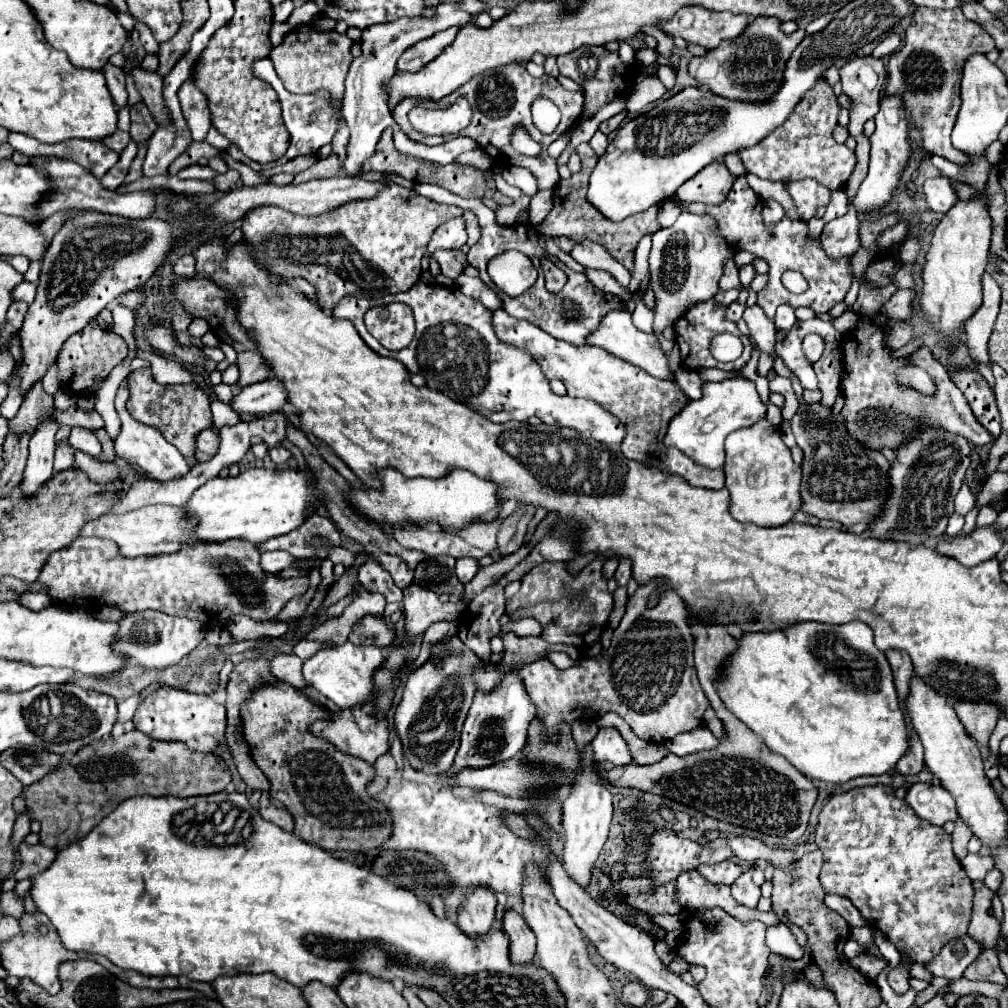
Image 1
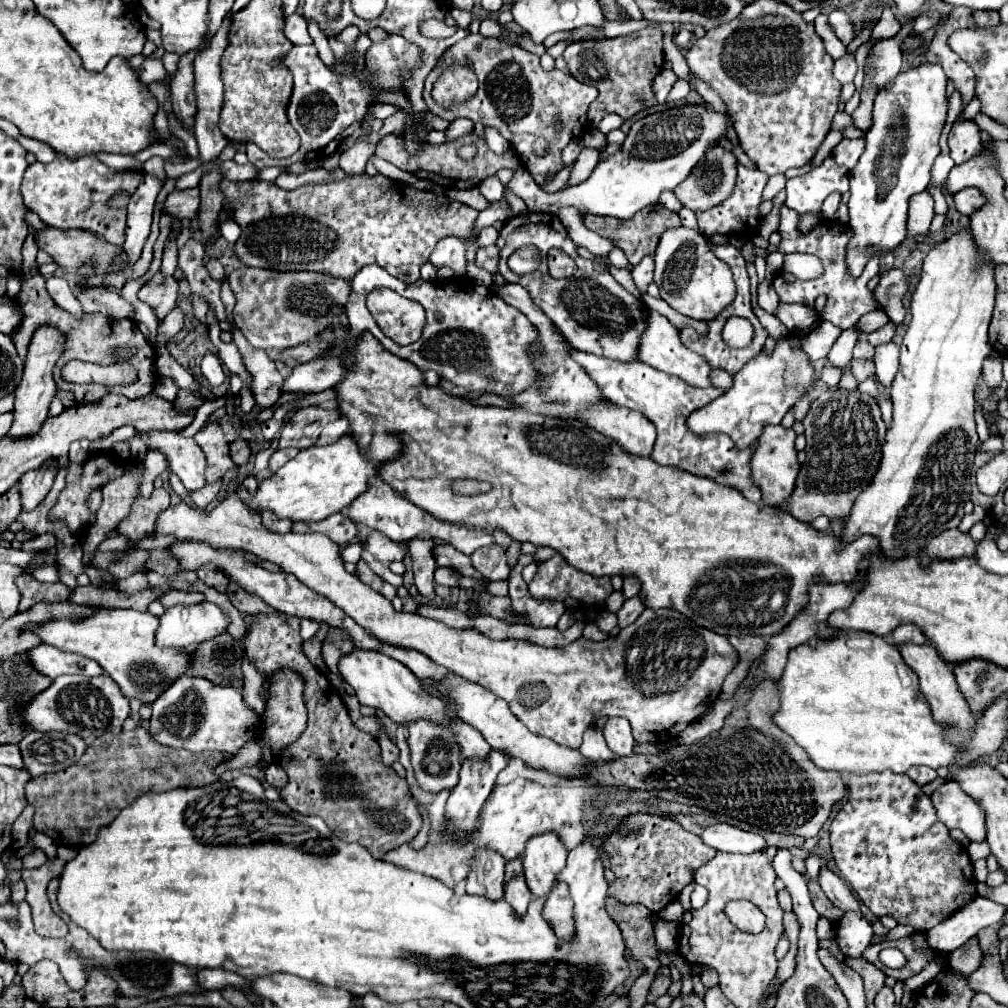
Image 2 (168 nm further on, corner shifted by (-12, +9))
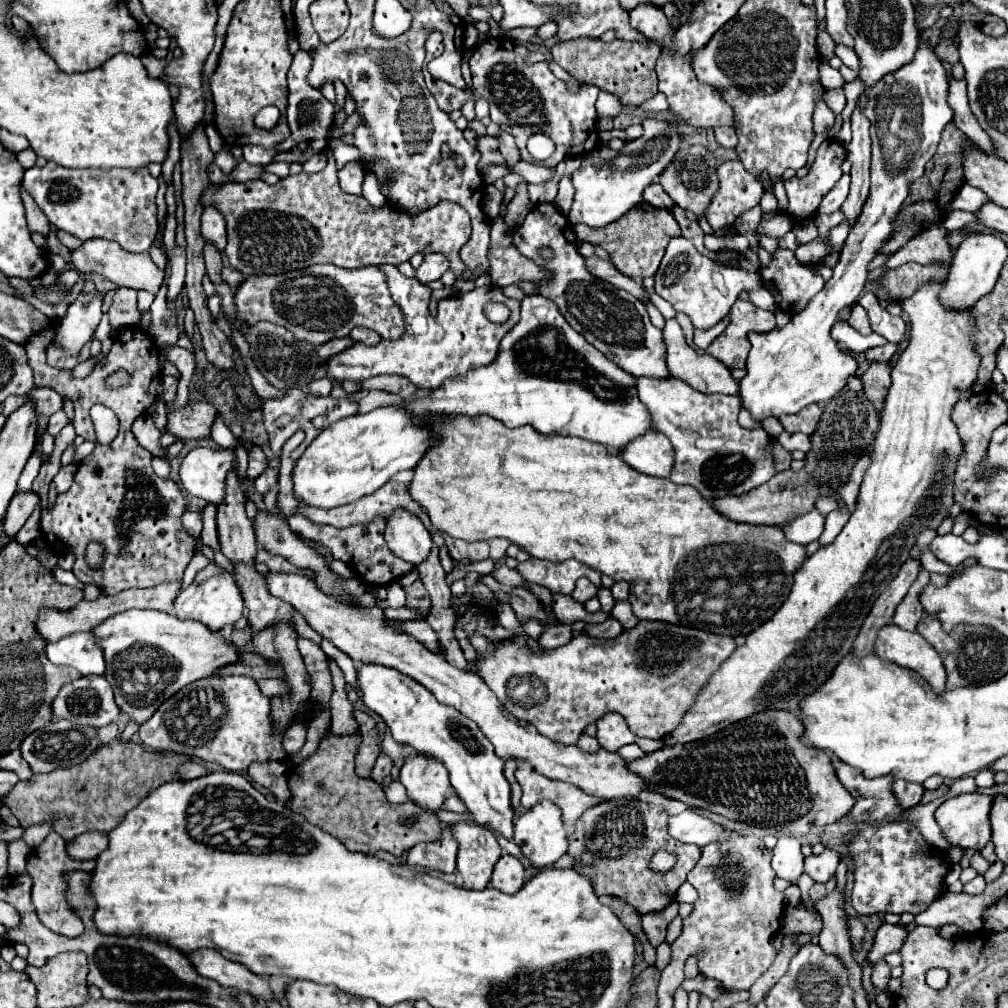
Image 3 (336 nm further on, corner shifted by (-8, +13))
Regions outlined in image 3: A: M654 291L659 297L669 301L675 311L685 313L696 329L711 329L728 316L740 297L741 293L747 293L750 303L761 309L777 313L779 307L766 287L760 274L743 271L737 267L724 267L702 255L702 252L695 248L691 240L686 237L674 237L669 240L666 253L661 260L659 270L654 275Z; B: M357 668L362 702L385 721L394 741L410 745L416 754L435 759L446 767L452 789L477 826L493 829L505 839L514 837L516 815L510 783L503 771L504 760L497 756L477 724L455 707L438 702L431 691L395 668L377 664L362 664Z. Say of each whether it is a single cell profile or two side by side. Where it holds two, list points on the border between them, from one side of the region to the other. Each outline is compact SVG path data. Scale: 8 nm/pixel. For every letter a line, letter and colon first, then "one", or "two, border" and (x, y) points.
A: one
B: one

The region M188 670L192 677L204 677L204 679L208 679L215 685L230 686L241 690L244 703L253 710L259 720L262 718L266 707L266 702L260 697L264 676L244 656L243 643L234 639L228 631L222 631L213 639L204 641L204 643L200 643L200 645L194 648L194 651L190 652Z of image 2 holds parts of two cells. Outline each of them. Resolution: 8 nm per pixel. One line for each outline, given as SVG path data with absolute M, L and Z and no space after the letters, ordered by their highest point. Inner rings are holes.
M222 631L213 639L200 643L194 648L194 651L190 652L189 674L192 677L204 677L215 685L230 686L240 690L244 681L243 672L241 671L244 658L243 643L234 639L228 631Z
M246 657L244 662L242 662L241 671L244 678L243 686L240 689L242 699L260 720L266 707L266 702L260 697L264 676L262 676L260 671L257 671L257 668L252 663L249 663Z

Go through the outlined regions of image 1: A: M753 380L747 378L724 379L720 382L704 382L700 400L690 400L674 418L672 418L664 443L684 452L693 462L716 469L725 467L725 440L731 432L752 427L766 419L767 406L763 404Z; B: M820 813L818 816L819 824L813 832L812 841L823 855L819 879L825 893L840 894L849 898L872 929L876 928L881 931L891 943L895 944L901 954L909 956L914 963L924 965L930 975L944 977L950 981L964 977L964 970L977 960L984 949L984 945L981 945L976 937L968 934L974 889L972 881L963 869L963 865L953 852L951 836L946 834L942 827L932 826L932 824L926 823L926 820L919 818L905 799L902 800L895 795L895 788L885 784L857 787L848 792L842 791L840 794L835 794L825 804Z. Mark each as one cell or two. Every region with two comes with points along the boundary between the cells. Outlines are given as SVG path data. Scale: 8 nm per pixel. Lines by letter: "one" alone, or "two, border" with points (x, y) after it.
A: one
B: two, border (967, 933), (954, 936), (933, 957), (923, 964)

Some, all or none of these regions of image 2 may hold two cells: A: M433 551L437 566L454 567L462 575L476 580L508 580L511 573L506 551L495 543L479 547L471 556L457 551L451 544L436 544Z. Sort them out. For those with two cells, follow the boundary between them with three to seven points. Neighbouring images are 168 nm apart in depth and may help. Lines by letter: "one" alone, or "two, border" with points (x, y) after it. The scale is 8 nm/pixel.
A: two, border (470, 556), (471, 565), (484, 579)

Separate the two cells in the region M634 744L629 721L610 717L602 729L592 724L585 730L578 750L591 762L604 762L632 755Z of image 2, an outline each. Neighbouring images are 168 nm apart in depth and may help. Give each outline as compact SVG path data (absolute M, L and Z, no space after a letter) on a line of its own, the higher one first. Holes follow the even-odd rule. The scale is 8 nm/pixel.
M610 717L601 732L605 742L607 742L607 746L609 746L609 750L616 755L616 758L634 753L634 737L627 719Z
M596 724L590 725L585 730L578 750L583 757L586 757L591 762L611 761L616 758L616 755L609 750L601 729Z

